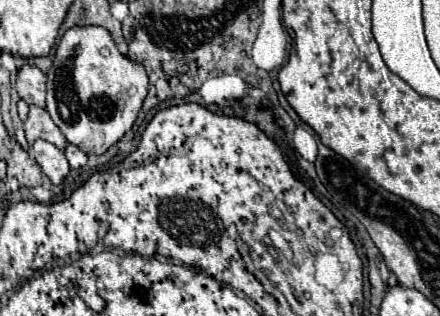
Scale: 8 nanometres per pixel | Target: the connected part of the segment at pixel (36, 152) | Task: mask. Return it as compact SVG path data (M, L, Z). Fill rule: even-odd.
M37 139L33 143L33 157L41 165L43 173L57 185L61 183L69 173L69 163L65 159L65 153L59 147L53 147L53 143L45 143L43 139Z

